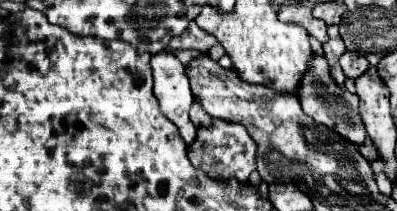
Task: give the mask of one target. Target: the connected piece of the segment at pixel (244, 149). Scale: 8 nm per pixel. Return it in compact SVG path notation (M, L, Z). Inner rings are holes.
M194 99L190 107L190 119L196 125L198 133L194 143L188 145L188 159L194 167L202 169L212 179L232 179L236 177L240 183L248 183L248 177L252 171L256 171L256 143L250 139L246 129L238 123L226 123L222 119L210 117L198 99Z

